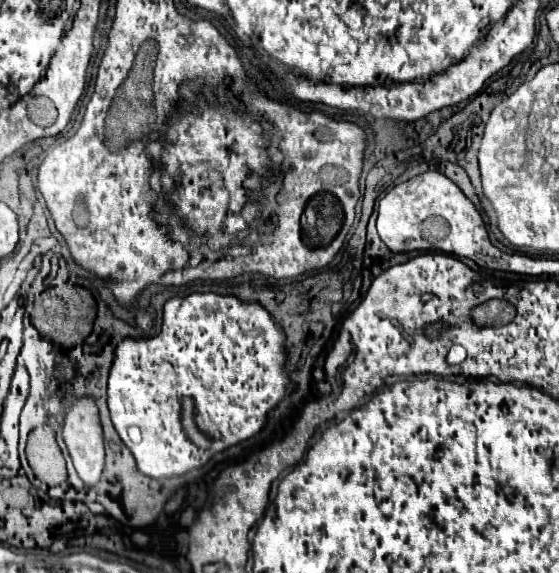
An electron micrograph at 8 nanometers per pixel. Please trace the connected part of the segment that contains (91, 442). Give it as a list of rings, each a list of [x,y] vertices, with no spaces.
[[[84,396],[74,406],[66,408],[62,436],[78,476],[88,486],[94,486],[104,470],[104,442],[96,404],[90,396]]]

